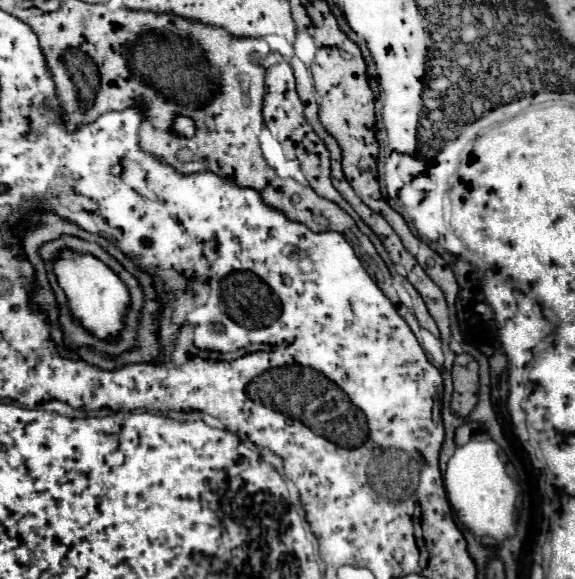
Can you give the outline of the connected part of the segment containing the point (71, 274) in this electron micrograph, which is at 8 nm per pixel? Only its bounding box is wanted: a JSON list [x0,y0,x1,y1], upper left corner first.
[54,251,130,339]

